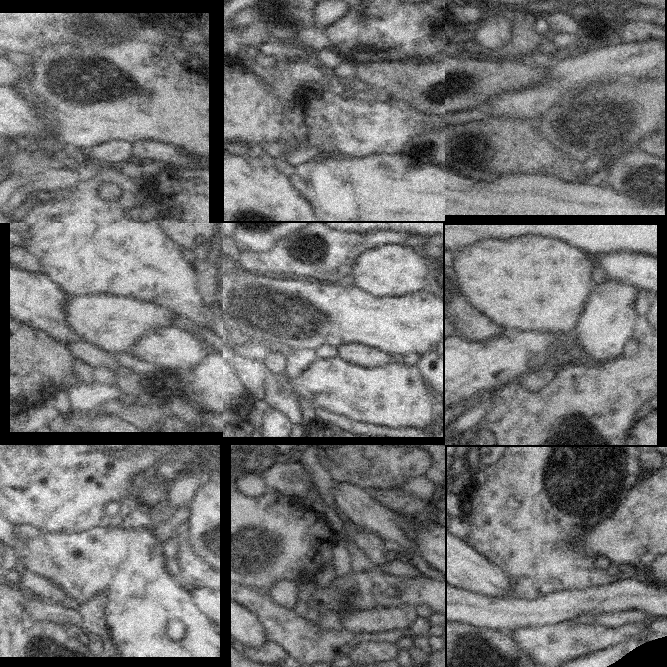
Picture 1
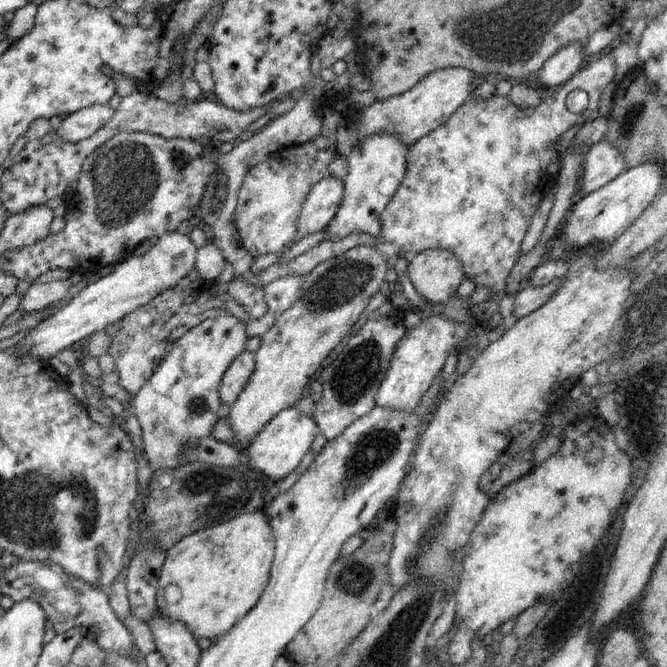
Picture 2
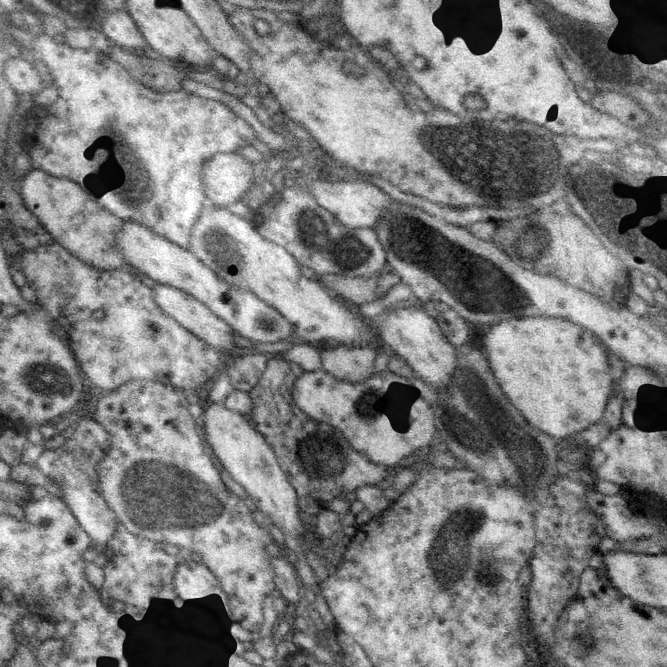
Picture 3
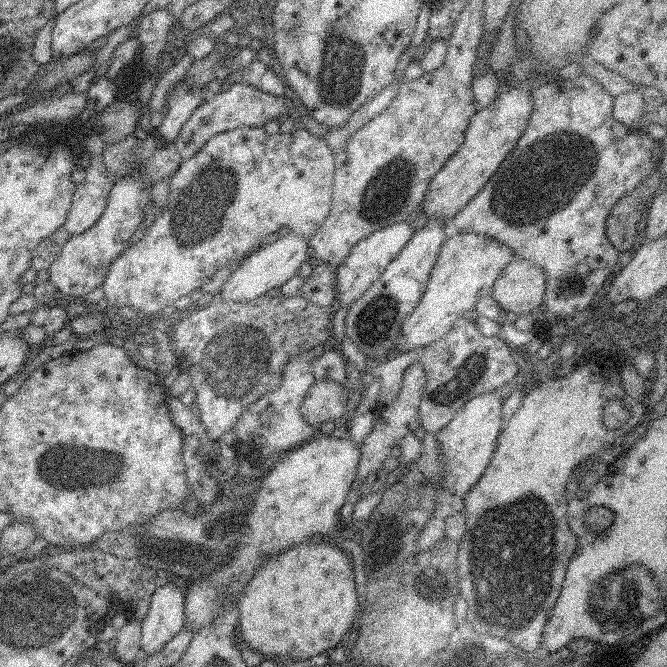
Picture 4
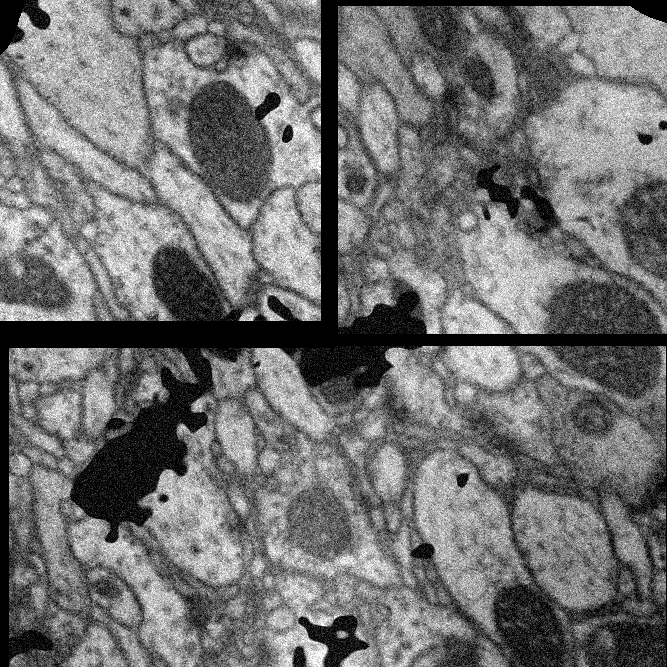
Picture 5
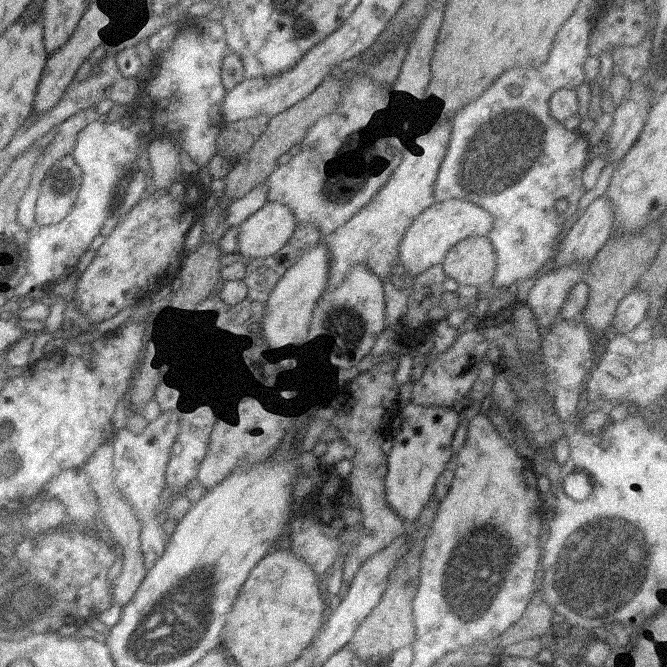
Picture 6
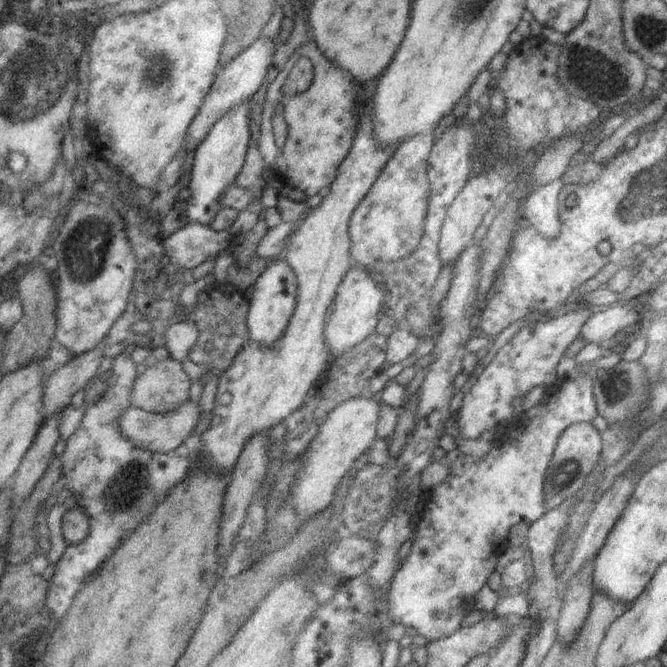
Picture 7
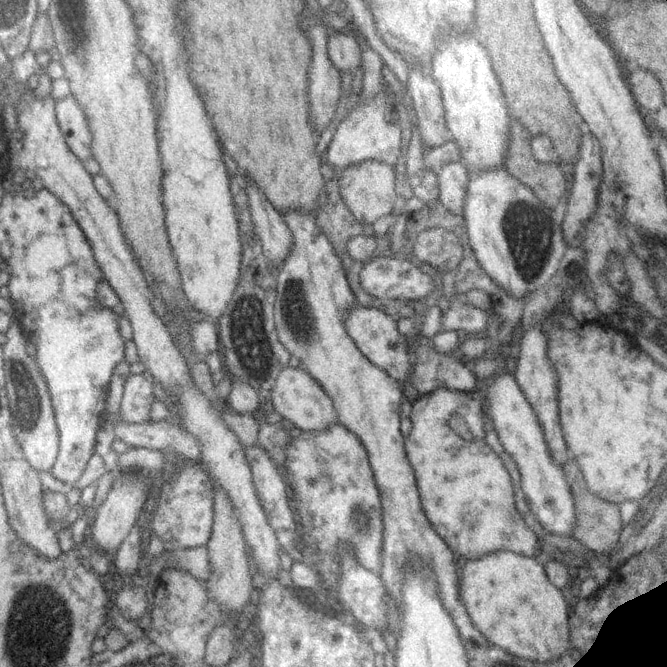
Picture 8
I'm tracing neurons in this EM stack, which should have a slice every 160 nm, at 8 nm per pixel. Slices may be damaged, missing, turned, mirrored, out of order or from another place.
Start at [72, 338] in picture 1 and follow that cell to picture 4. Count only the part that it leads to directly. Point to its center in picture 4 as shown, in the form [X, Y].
[492, 134]

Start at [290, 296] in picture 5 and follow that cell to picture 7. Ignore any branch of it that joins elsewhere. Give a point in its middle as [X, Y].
[272, 298]

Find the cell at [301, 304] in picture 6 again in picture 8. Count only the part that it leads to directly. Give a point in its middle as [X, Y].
[298, 397]

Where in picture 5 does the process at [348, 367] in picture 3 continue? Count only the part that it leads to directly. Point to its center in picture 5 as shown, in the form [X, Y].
[387, 463]

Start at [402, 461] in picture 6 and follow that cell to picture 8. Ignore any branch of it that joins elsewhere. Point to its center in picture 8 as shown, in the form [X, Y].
[546, 488]

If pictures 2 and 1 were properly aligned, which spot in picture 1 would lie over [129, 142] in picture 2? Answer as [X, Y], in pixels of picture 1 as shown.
[214, 551]

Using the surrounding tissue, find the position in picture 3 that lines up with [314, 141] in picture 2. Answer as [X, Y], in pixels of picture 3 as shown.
[95, 306]

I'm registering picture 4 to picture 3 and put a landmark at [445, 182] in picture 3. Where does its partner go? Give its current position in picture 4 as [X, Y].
[501, 498]

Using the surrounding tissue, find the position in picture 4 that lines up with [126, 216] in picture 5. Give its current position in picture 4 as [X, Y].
[441, 107]

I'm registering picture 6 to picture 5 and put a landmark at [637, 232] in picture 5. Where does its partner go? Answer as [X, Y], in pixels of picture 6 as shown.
[590, 538]

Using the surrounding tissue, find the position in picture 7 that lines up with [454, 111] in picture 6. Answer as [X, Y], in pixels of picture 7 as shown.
[173, 537]

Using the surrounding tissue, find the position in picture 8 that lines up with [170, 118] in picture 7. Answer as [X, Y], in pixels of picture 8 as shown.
[561, 384]

